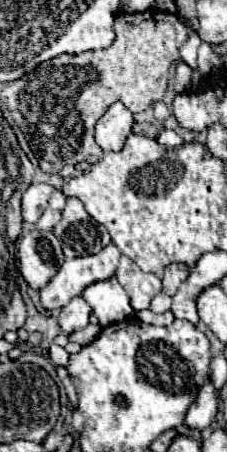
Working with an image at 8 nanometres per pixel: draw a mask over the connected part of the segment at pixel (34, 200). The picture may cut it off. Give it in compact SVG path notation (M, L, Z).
M41 183L41 185L31 185L23 193L23 221L27 223L37 223L39 217L43 215L49 195L53 193L53 187Z

